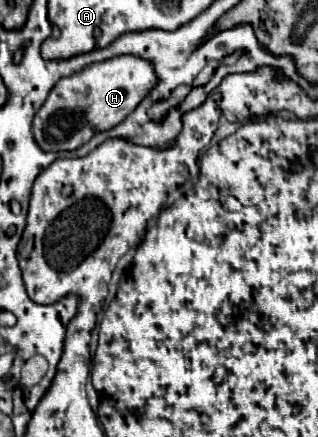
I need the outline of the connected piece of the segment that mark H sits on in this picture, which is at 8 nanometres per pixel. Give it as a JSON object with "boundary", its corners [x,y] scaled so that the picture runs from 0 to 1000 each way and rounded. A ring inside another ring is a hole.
{"boundary":[[[374,124],[343,137],[280,146],[255,165],[192,178],[167,197],[148,229],[110,261],[104,311],[135,343],[236,343],[280,325],[299,297],[349,297],[387,279],[487,201],[487,192],[494,174],[481,146],[418,124]]]}

